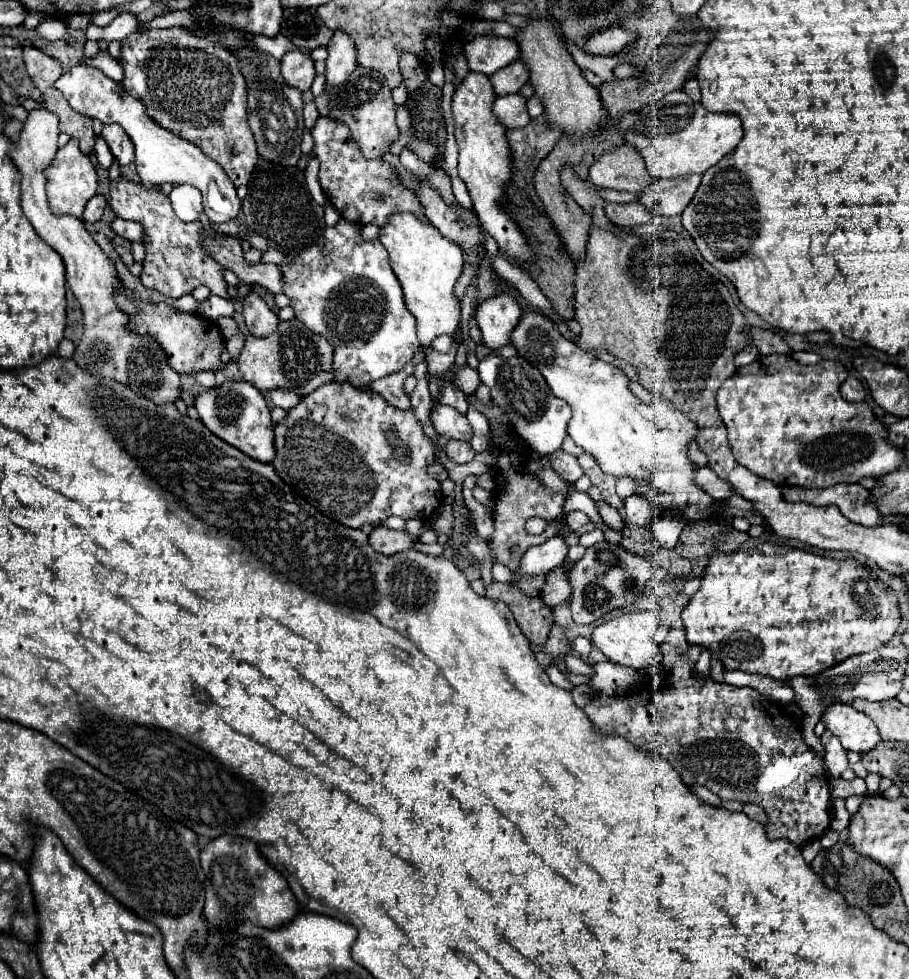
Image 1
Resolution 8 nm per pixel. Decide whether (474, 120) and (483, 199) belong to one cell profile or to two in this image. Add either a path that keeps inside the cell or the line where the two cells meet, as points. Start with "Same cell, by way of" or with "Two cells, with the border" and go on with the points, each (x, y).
Same cell, by way of (468, 132), (485, 179)

